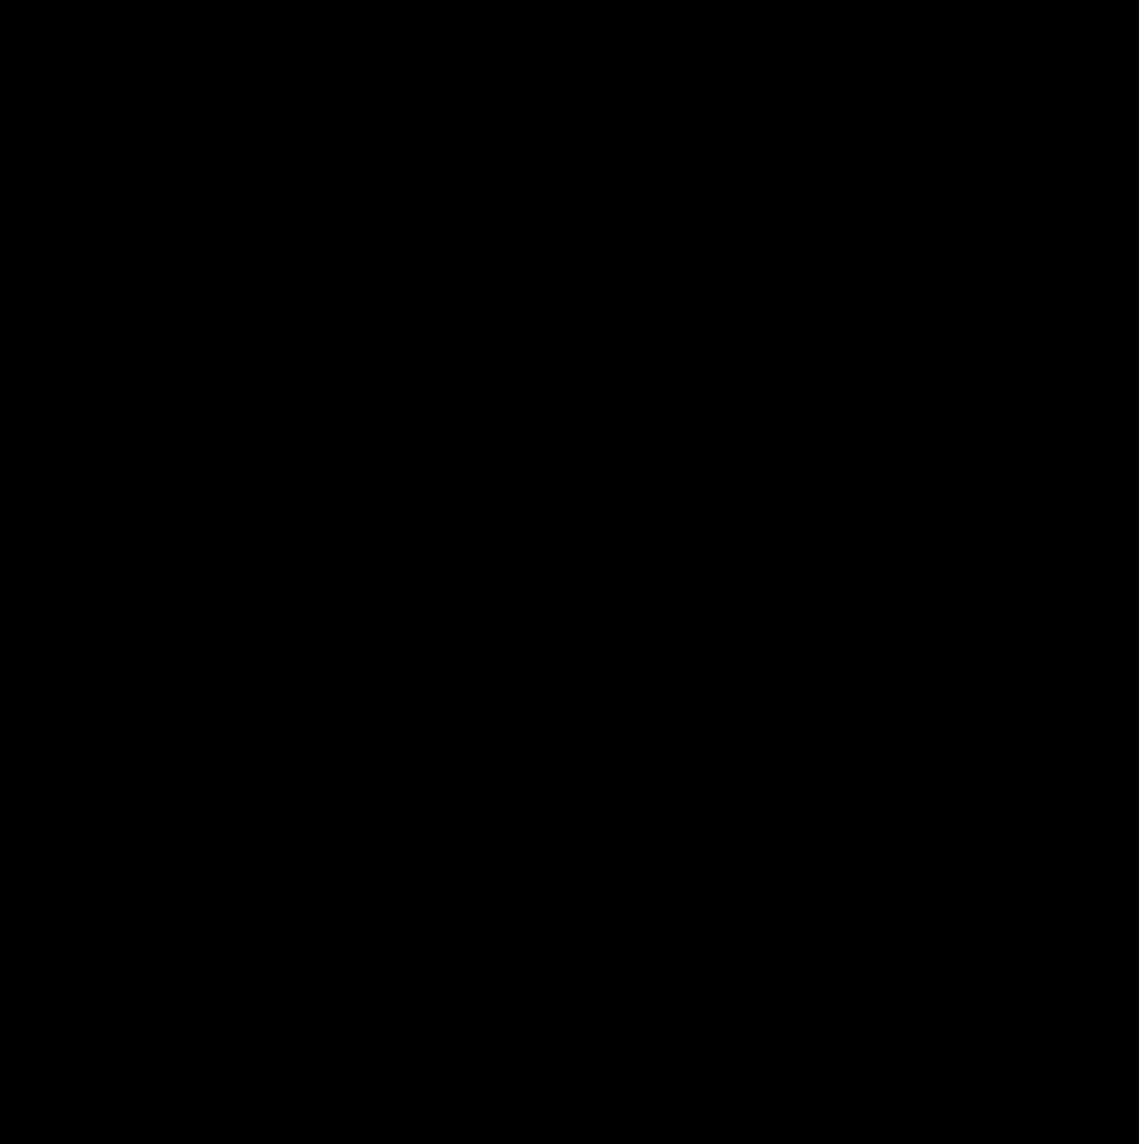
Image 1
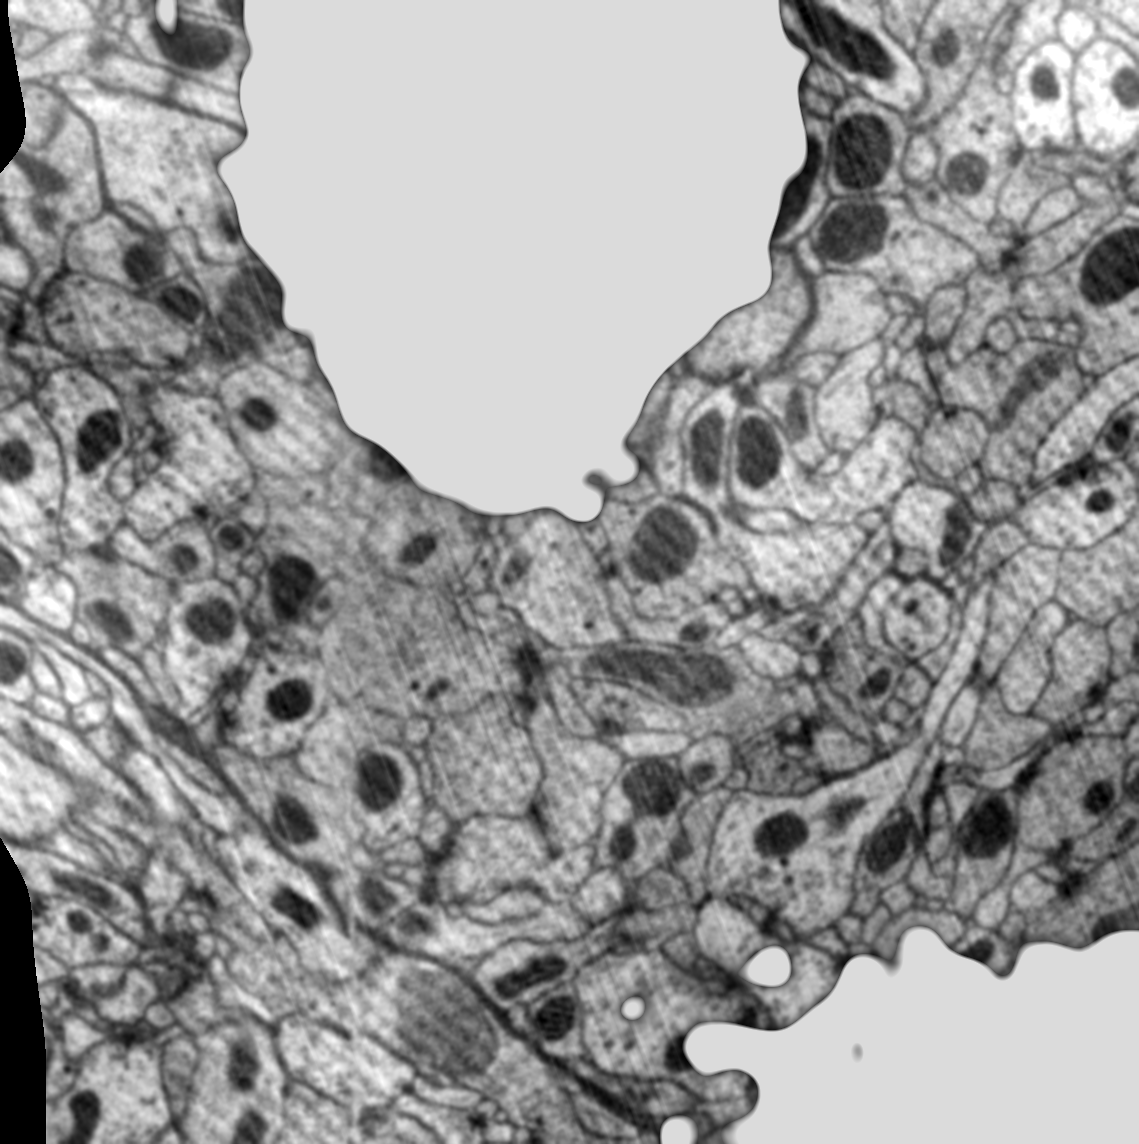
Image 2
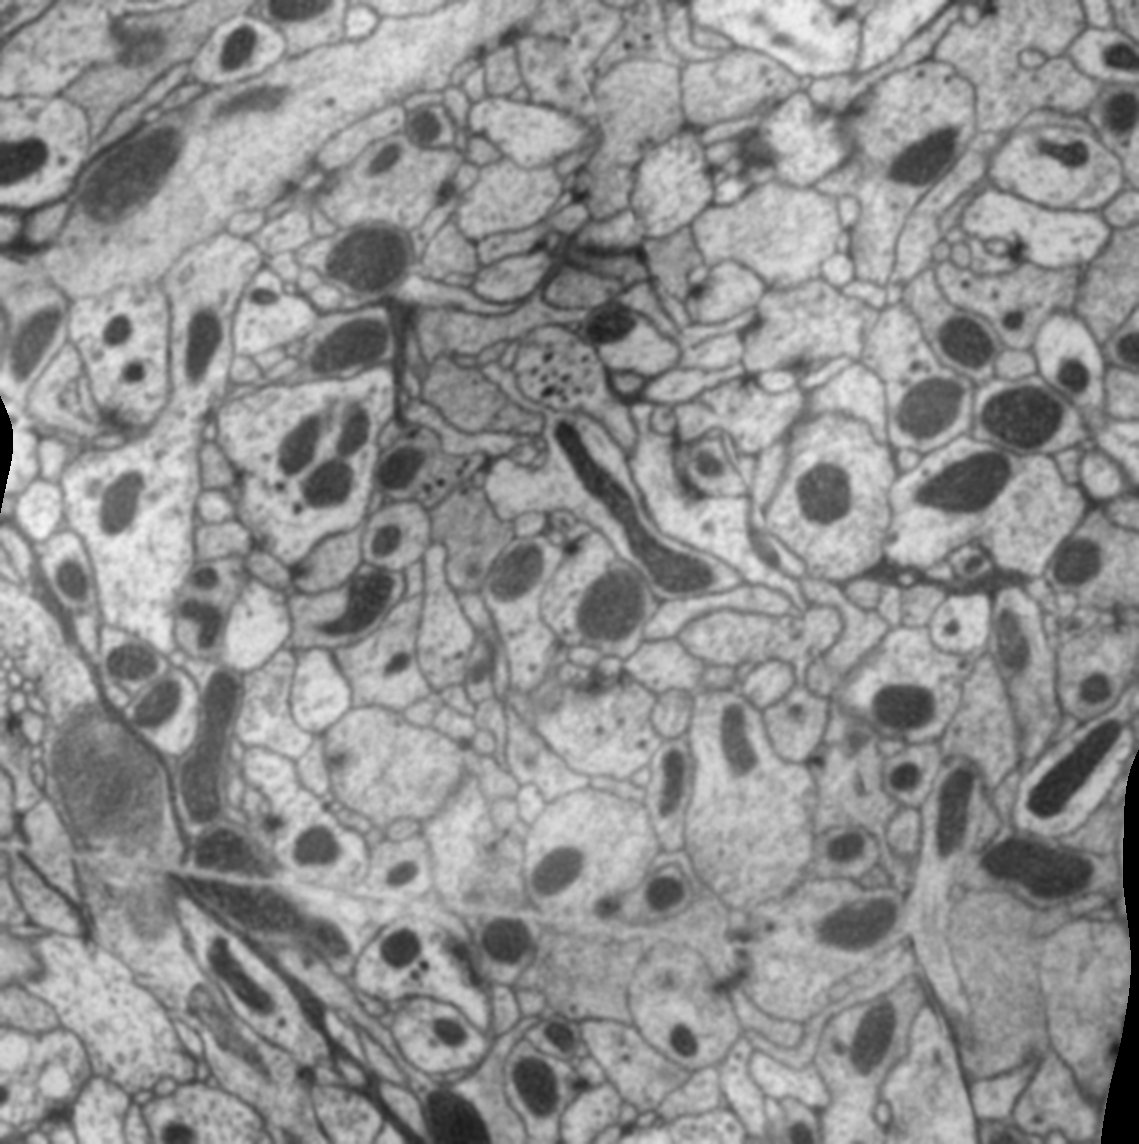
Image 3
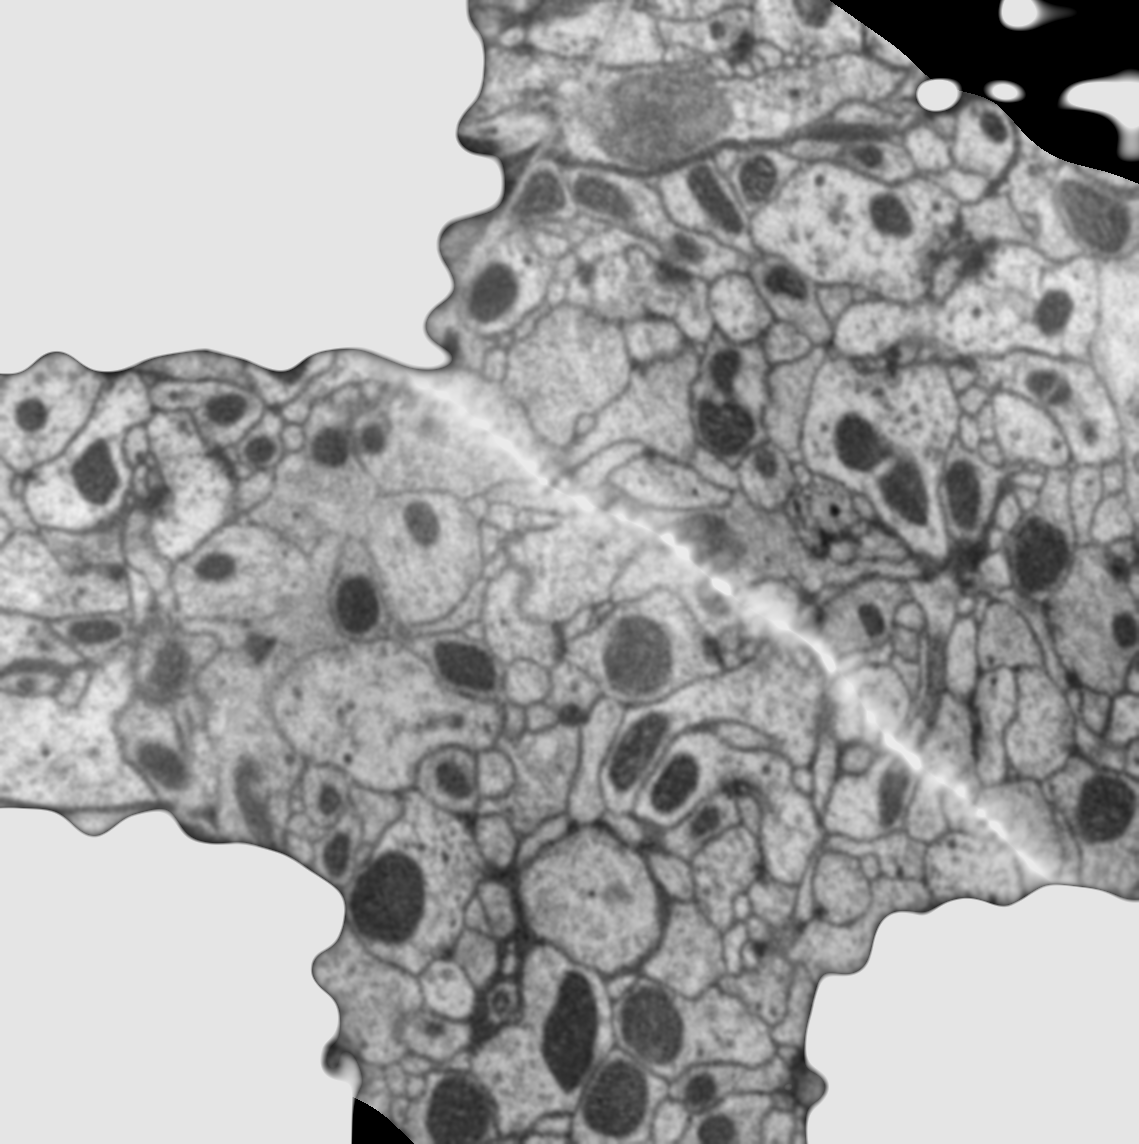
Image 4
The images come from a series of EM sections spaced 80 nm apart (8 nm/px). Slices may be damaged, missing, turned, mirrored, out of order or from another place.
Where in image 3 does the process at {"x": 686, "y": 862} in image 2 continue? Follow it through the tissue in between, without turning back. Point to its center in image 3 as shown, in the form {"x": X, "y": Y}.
{"x": 331, "y": 561}

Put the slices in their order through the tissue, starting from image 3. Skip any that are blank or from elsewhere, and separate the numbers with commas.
3, 4, 2

